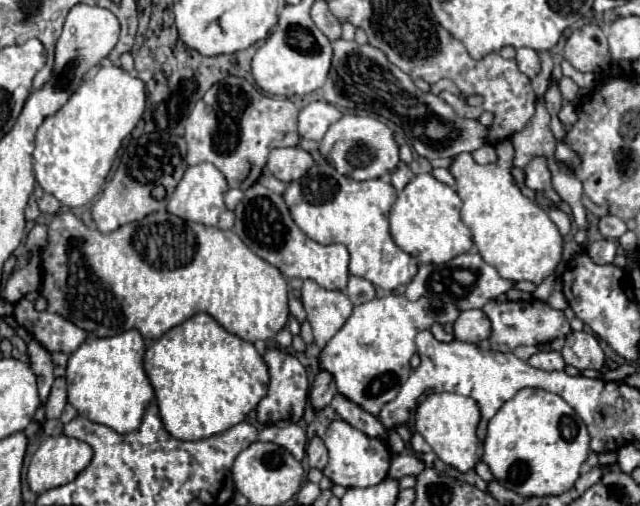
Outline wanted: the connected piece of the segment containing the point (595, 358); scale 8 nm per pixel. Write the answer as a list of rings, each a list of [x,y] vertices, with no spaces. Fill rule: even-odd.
[[[572,331],[566,337],[566,345],[562,349],[562,357],[566,365],[572,365],[580,371],[584,369],[602,369],[604,367],[604,353],[592,333],[586,331]]]

